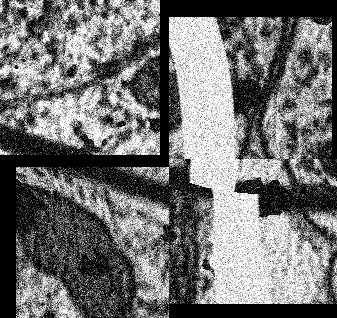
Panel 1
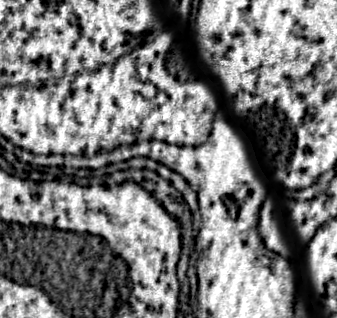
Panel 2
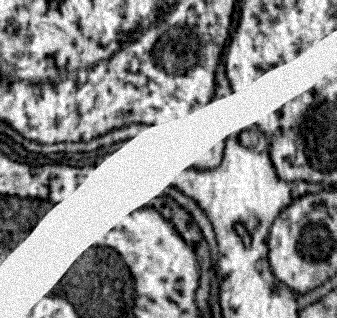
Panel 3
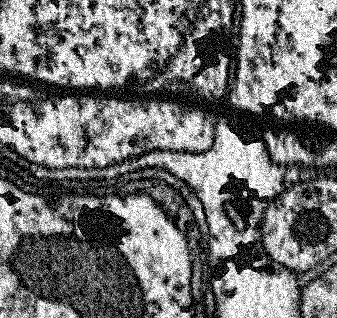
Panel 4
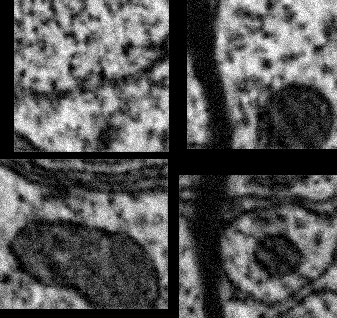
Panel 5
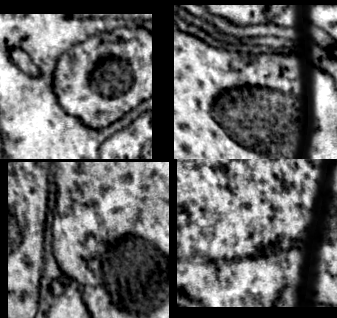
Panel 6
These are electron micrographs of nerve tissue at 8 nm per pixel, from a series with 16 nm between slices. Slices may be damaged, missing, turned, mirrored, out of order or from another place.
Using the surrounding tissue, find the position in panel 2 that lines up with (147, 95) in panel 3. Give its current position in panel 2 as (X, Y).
(157, 108)

